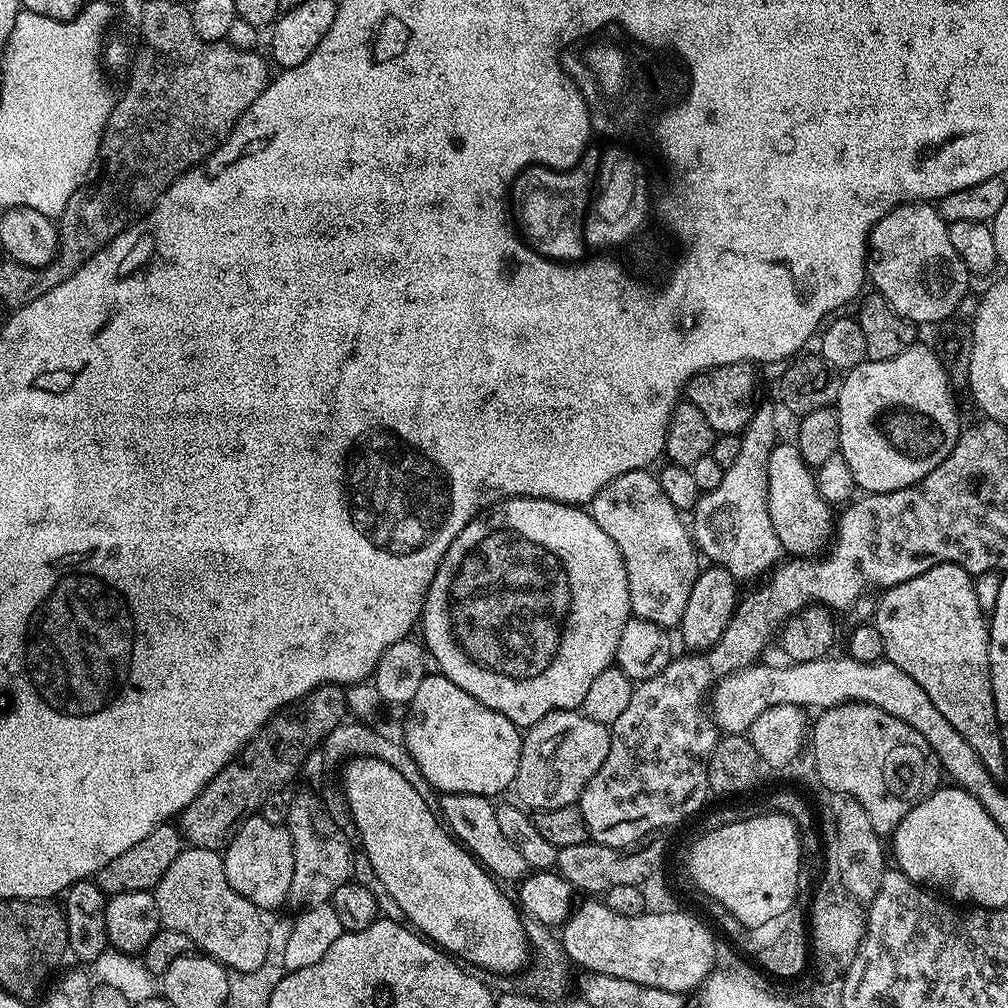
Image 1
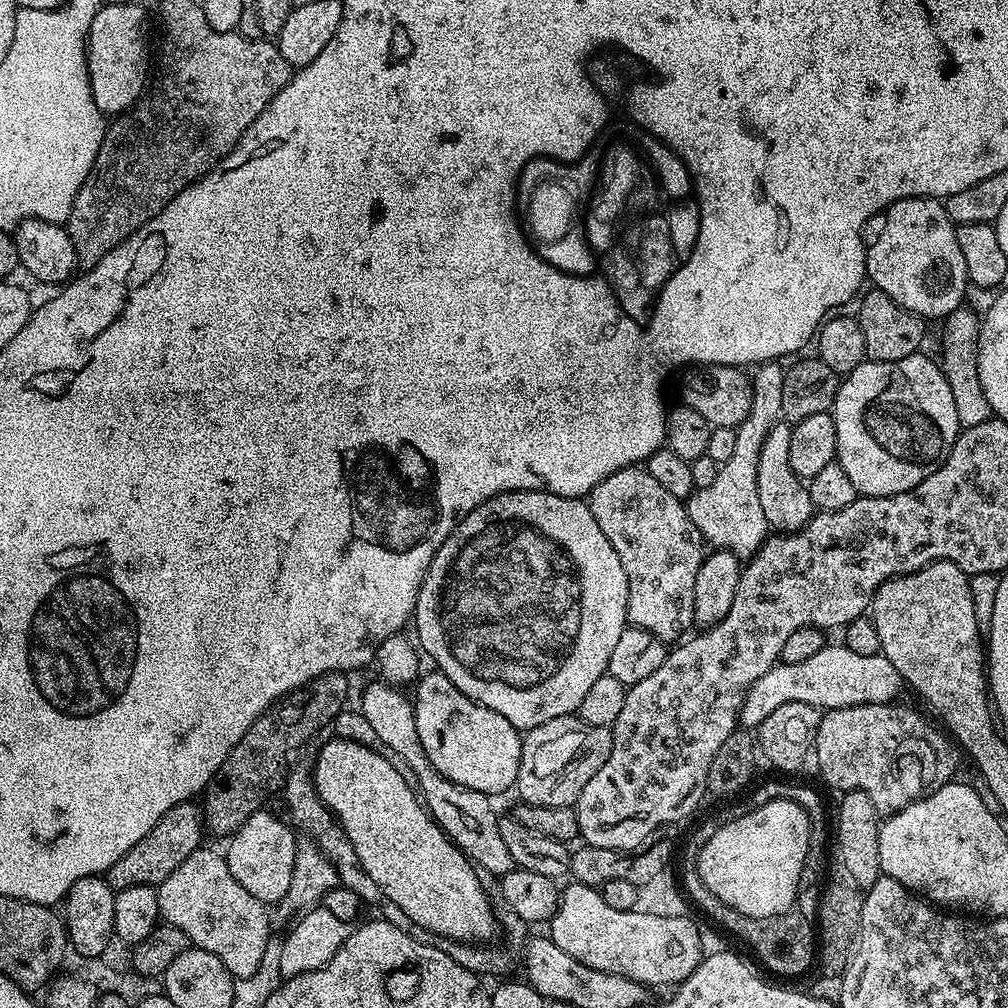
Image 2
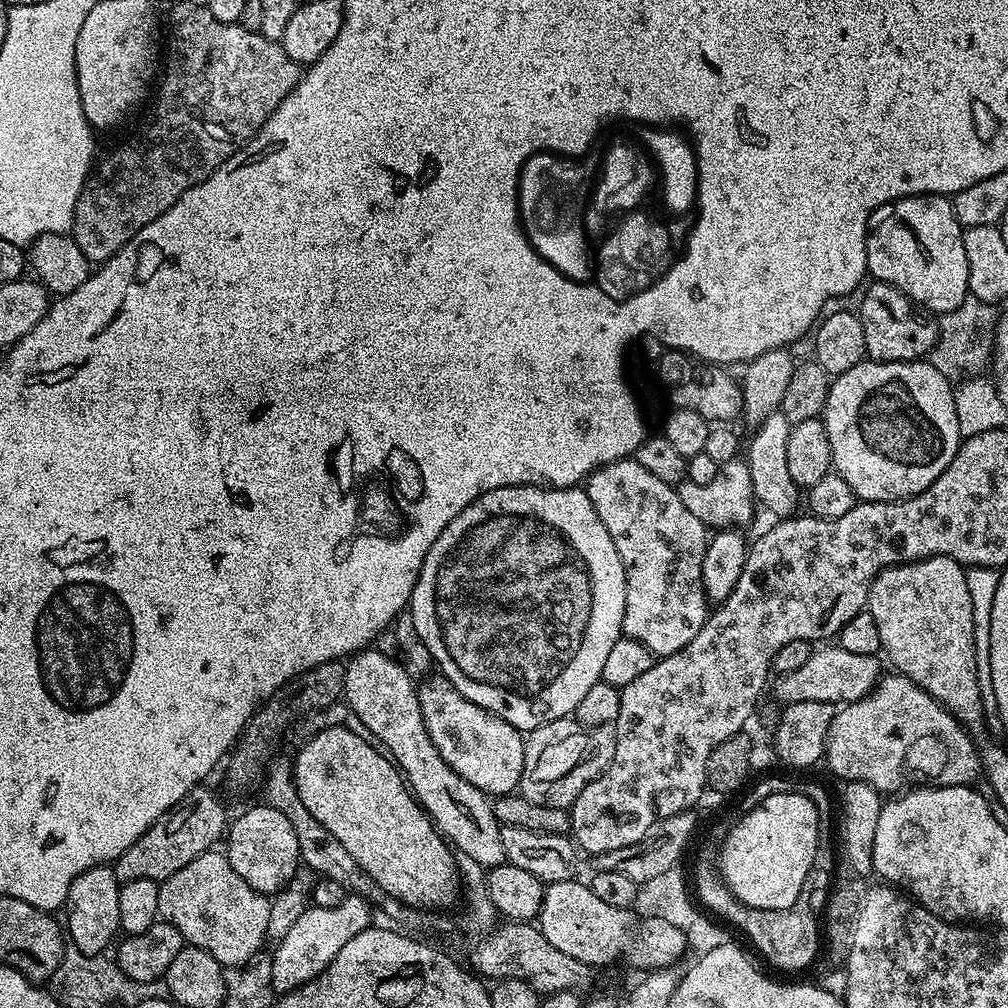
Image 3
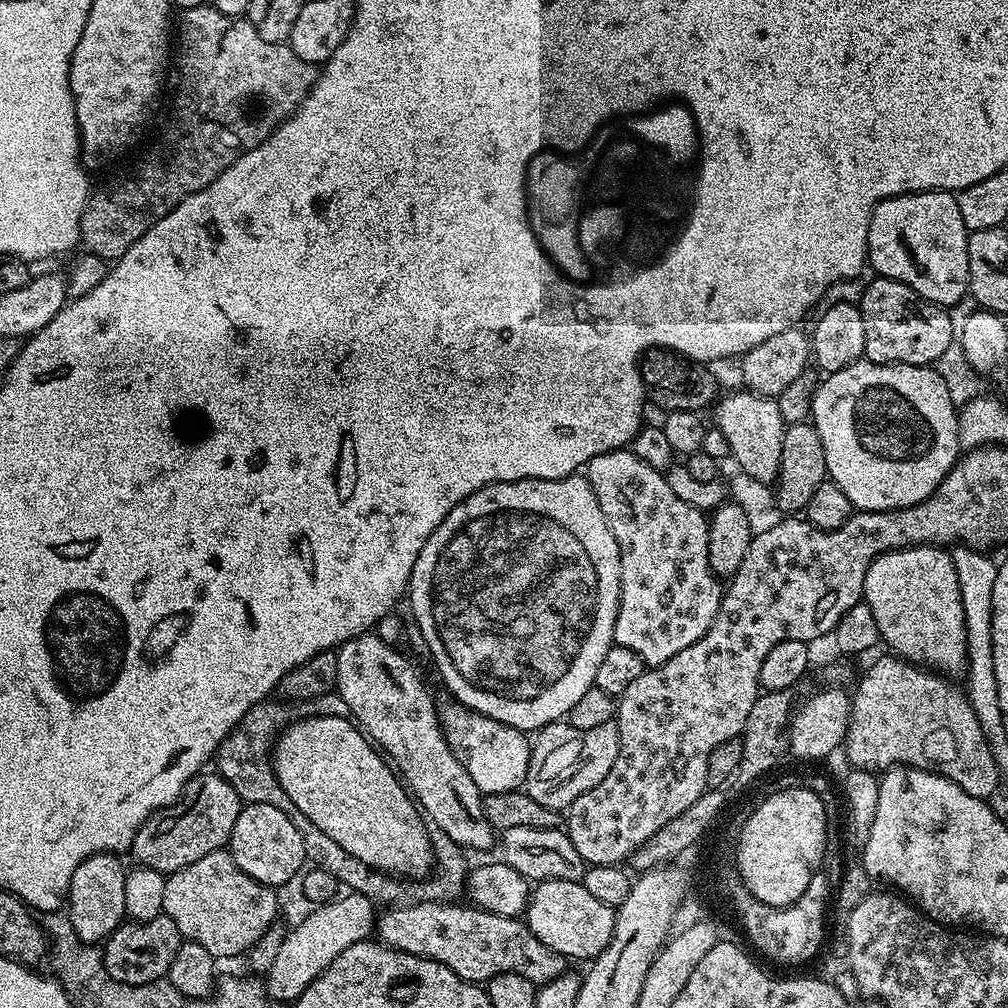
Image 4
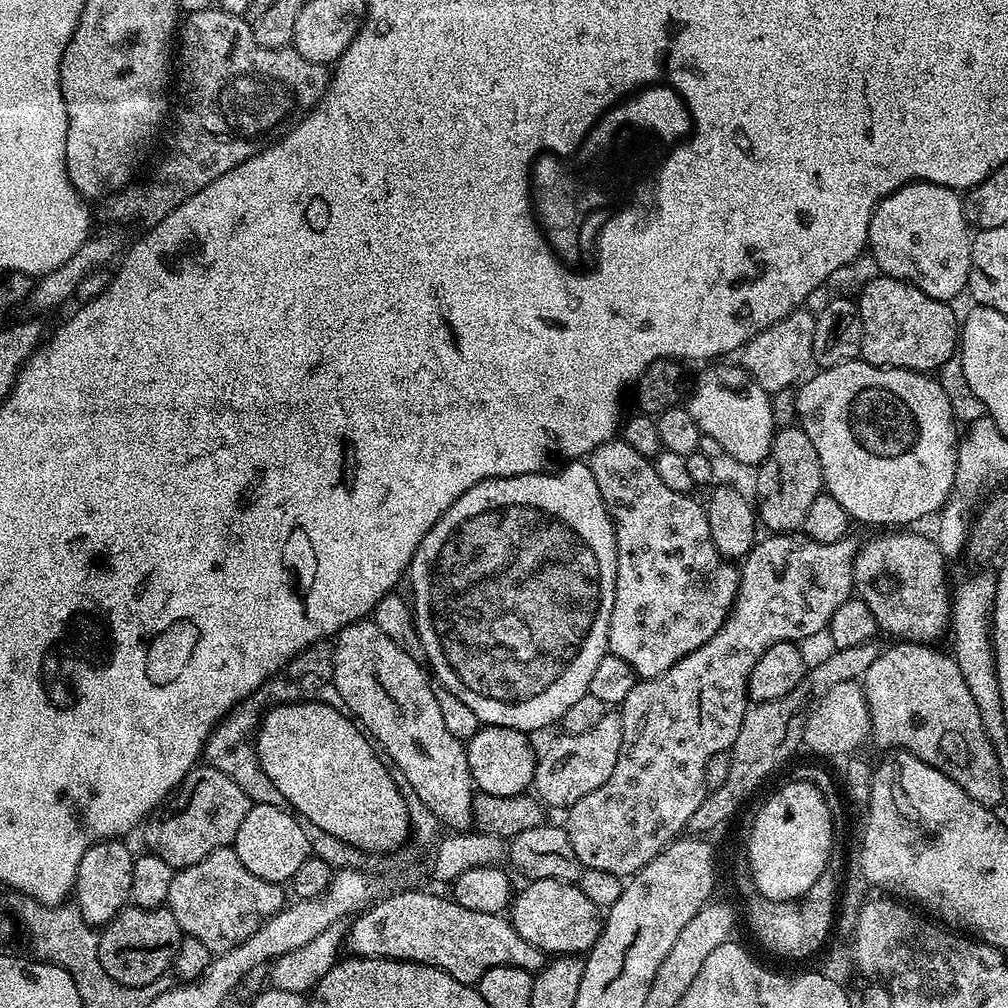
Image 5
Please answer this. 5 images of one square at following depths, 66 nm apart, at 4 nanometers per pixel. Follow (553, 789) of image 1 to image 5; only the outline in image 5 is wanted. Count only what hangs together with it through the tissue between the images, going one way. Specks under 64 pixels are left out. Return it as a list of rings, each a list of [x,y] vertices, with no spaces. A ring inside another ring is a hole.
[[[605,711],[602,722],[586,730],[586,734],[560,734],[560,737],[545,752],[539,753],[536,762],[534,792],[545,805],[553,804],[561,810],[567,809],[578,798],[598,790],[618,762],[618,750],[622,750],[622,718],[619,711]]]

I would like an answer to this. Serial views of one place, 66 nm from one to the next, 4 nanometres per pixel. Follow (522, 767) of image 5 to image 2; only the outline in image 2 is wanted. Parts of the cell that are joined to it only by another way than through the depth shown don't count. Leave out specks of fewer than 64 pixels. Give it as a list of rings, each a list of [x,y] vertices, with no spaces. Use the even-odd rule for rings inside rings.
[[[432,670],[429,676],[421,675],[415,688],[414,707],[418,738],[424,756],[430,758],[430,762],[438,770],[440,776],[445,776],[452,784],[466,786],[475,792],[483,792],[489,798],[496,798],[499,792],[504,792],[507,788],[509,791],[516,783],[522,754],[520,745],[522,736],[517,728],[506,718],[502,718],[502,714],[498,714],[494,710],[482,706],[477,700],[472,700],[466,694],[462,694],[454,686],[454,682],[450,682],[450,678],[446,678],[439,670]]]

